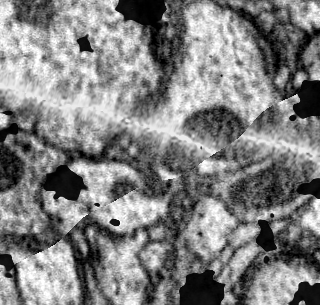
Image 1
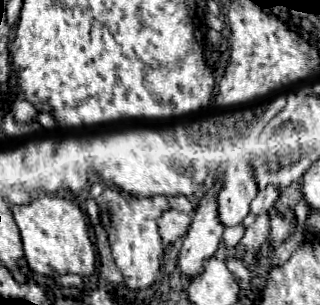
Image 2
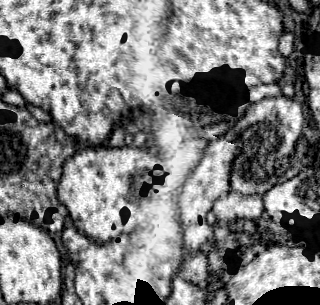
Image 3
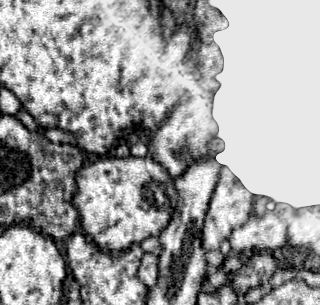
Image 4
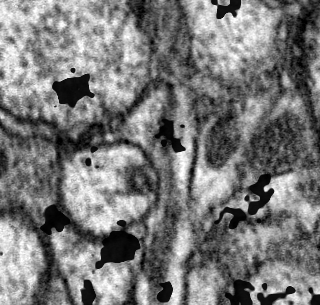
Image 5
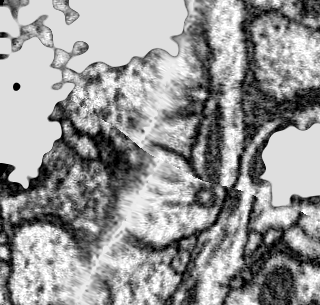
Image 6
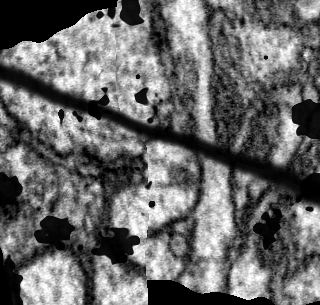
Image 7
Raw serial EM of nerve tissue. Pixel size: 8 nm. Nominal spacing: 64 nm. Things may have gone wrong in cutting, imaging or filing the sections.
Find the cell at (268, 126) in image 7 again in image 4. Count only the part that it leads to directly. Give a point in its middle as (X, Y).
(231, 207)

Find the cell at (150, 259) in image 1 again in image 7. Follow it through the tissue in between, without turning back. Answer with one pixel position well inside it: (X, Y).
(180, 245)

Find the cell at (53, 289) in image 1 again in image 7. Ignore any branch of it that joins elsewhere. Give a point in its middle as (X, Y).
(53, 293)

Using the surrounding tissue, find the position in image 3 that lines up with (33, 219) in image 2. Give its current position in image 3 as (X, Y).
(12, 246)

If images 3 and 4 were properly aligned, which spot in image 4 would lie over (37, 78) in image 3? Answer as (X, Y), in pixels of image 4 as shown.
(46, 94)

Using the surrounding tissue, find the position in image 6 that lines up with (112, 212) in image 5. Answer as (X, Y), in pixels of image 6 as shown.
(166, 223)

